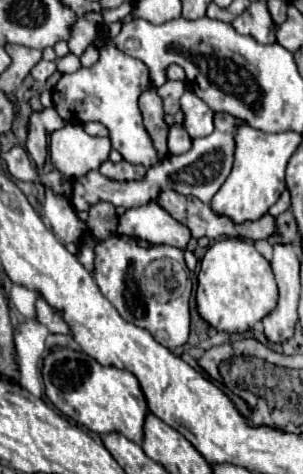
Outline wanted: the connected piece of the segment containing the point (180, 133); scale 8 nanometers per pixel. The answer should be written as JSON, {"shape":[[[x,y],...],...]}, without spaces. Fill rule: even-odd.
{"shape":[[[173,124],[169,128],[167,146],[169,146],[169,154],[185,154],[191,148],[191,138],[181,124]]]}

